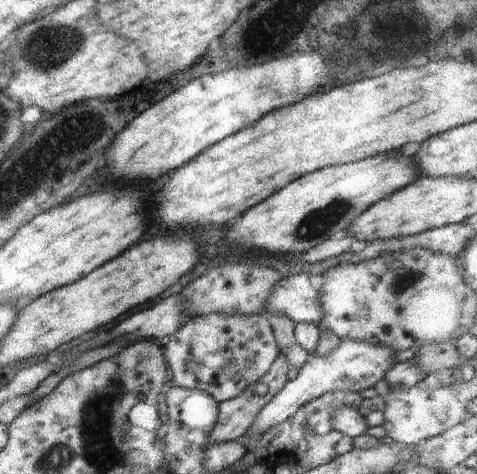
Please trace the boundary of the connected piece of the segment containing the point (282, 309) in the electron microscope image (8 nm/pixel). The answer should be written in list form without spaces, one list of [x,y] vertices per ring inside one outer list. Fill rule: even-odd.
[[[300,273],[275,282],[264,311],[284,315],[297,323],[318,324],[323,315],[319,292],[310,284],[309,275]]]

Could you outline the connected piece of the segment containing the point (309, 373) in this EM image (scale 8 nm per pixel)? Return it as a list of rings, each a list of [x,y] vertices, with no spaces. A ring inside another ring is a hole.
[[[343,340],[339,342],[339,347],[335,351],[326,356],[310,354],[310,358],[299,370],[296,378],[288,380],[284,388],[269,403],[266,403],[266,406],[260,409],[251,427],[242,438],[238,439],[238,442],[244,444],[248,435],[262,436],[266,430],[290,418],[299,408],[327,392],[336,389],[362,392],[362,390],[372,388],[376,382],[384,378],[386,371],[396,364],[393,362],[394,353],[397,352],[384,345]]]

